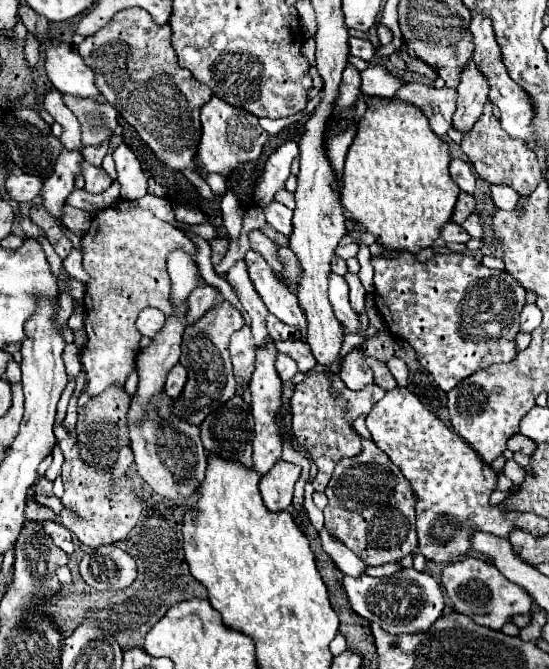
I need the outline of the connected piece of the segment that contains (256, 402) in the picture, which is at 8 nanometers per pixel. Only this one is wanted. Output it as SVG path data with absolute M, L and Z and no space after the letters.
M274 344L262 350L256 350L256 370L250 380L252 392L252 416L254 416L254 472L264 476L280 458L282 458L282 424L280 424L280 396L282 396L282 380L274 368L276 348Z

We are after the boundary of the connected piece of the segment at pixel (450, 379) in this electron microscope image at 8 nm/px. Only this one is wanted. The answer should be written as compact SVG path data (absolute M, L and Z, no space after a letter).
M412 254L372 258L376 308L380 310L390 332L406 340L418 354L420 364L434 376L436 384L448 392L460 380L494 362L510 362L516 356L514 338L518 334L518 316L526 304L526 290L506 270L486 268L468 254L434 254L426 262L418 262Z

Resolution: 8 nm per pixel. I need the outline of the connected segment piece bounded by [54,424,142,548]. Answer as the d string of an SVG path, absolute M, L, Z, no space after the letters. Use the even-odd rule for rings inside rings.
M56 426L54 434L58 438L58 444L64 452L64 466L62 466L62 478L64 478L64 496L62 496L62 504L66 506L66 514L62 516L64 526L68 526L72 530L72 534L86 546L90 548L98 548L102 544L112 544L118 540L124 540L128 536L128 532L136 526L138 516L142 512L142 502L136 496L132 484L128 482L128 478L120 480L116 486L112 486L112 474L94 474L94 470L90 470L90 466L80 458L78 454L78 438L76 434L68 434L64 430L64 426ZM70 514L76 514L82 518L82 522L72 520Z

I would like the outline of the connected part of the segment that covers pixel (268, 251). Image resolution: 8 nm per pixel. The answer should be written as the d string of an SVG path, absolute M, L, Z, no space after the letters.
M252 230L252 232L248 234L248 238L250 238L250 246L252 246L252 250L258 252L258 254L262 254L264 260L270 264L270 268L272 268L276 274L280 274L282 266L280 266L278 254L276 254L278 246L276 246L272 240L268 240L260 230Z

